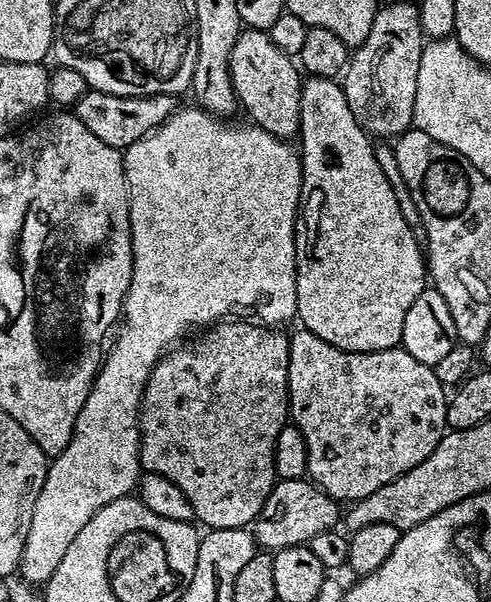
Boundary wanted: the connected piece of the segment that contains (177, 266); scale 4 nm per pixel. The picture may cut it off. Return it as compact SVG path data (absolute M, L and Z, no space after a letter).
M198 106L190 107L176 107L166 122L157 125L152 132L122 149L129 218L131 219L131 245L133 246L133 274L127 287L127 296L123 299L121 313L123 329L120 330L119 337L116 338L115 345L111 348L111 353L108 356L106 353L99 373L95 375L95 383L91 385L89 398L85 398L85 406L81 406L81 414L77 414L77 422L69 446L65 446L65 450L61 450L61 454L54 457L47 465L45 486L41 486L41 494L37 494L37 506L33 506L33 526L29 526L29 538L25 538L25 550L21 552L21 562L17 569L18 575L32 586L46 585L53 570L57 570L57 565L61 563L61 558L65 558L65 550L69 550L73 538L77 538L77 534L81 534L85 522L89 522L89 518L93 518L93 514L97 514L97 510L109 506L109 502L117 502L122 496L130 496L136 491L141 475L139 408L143 405L143 391L149 382L149 374L155 369L155 363L167 355L172 346L178 345L188 335L186 332L190 328L203 330L208 326L226 321L228 318L254 318L263 326L283 326L279 324L285 323L286 320L294 321L297 316L295 219L299 216L303 162L296 145L286 140L279 140L263 128L248 126L246 123L244 123L245 125L231 124L235 122L228 122Z

